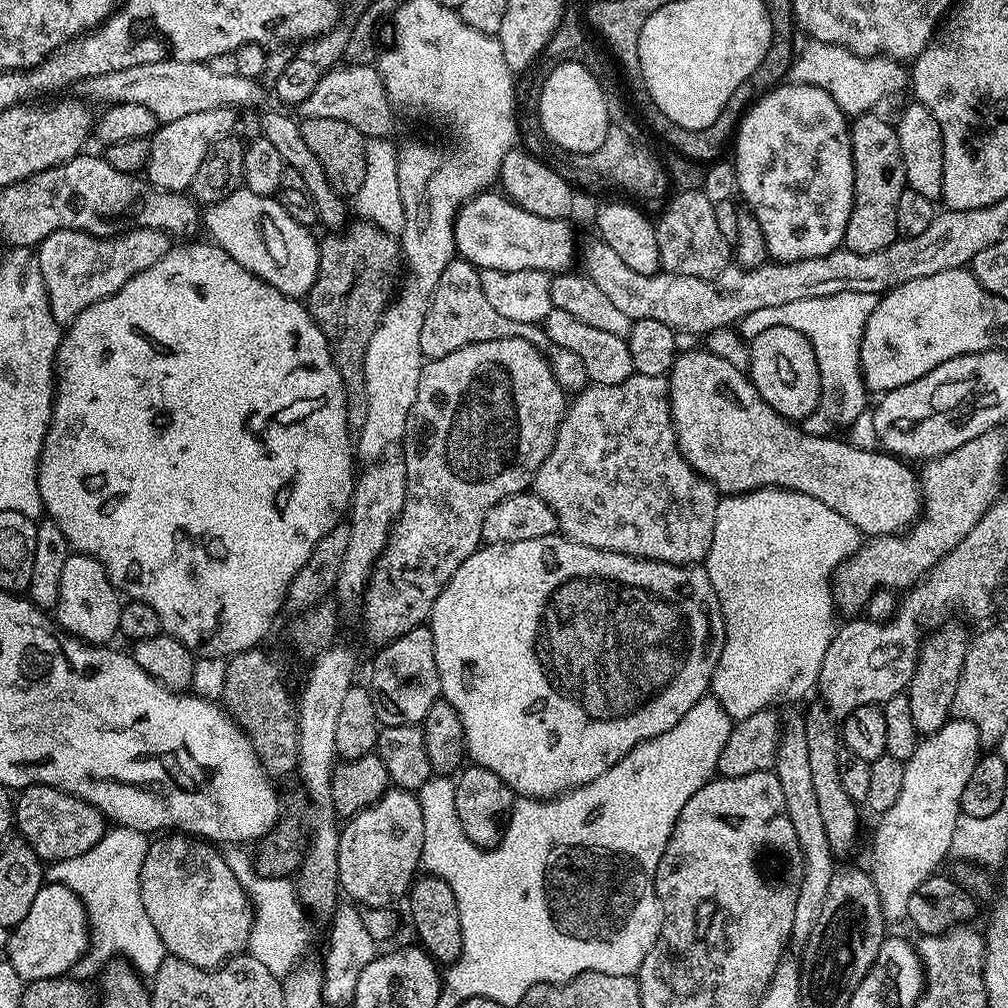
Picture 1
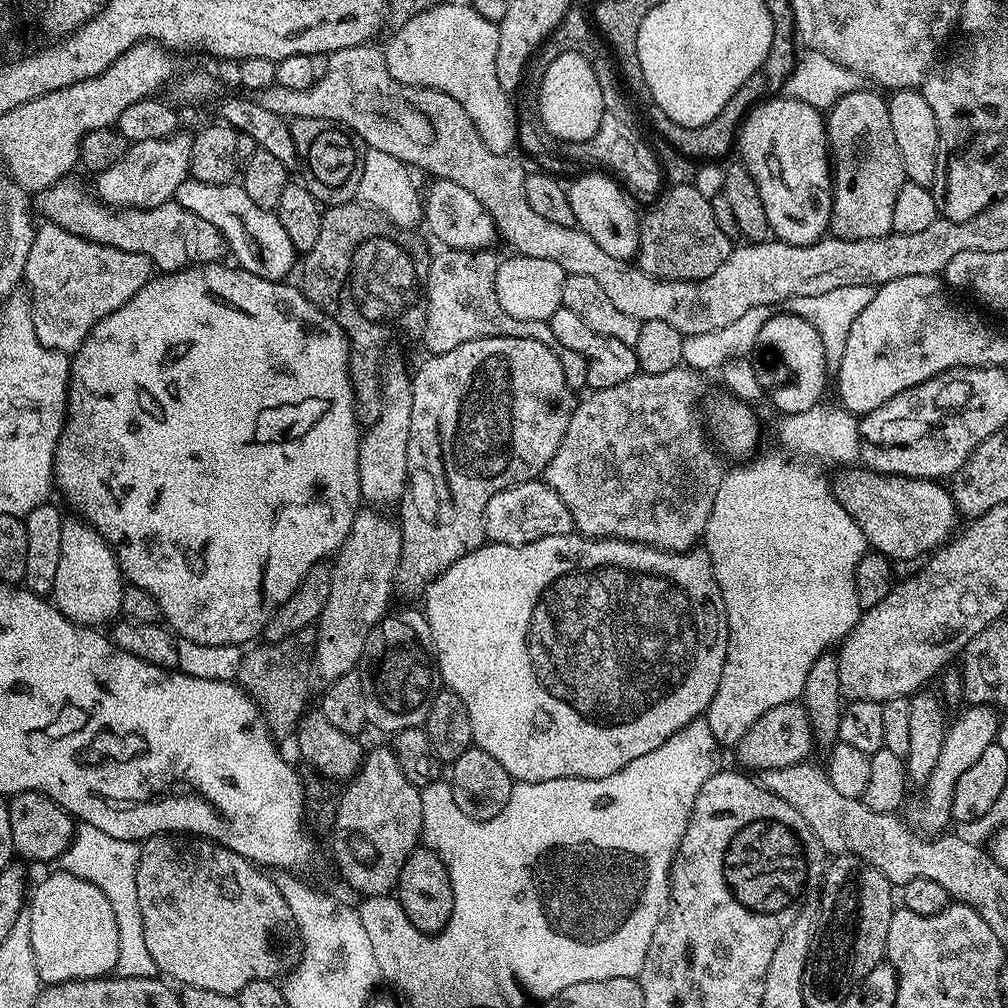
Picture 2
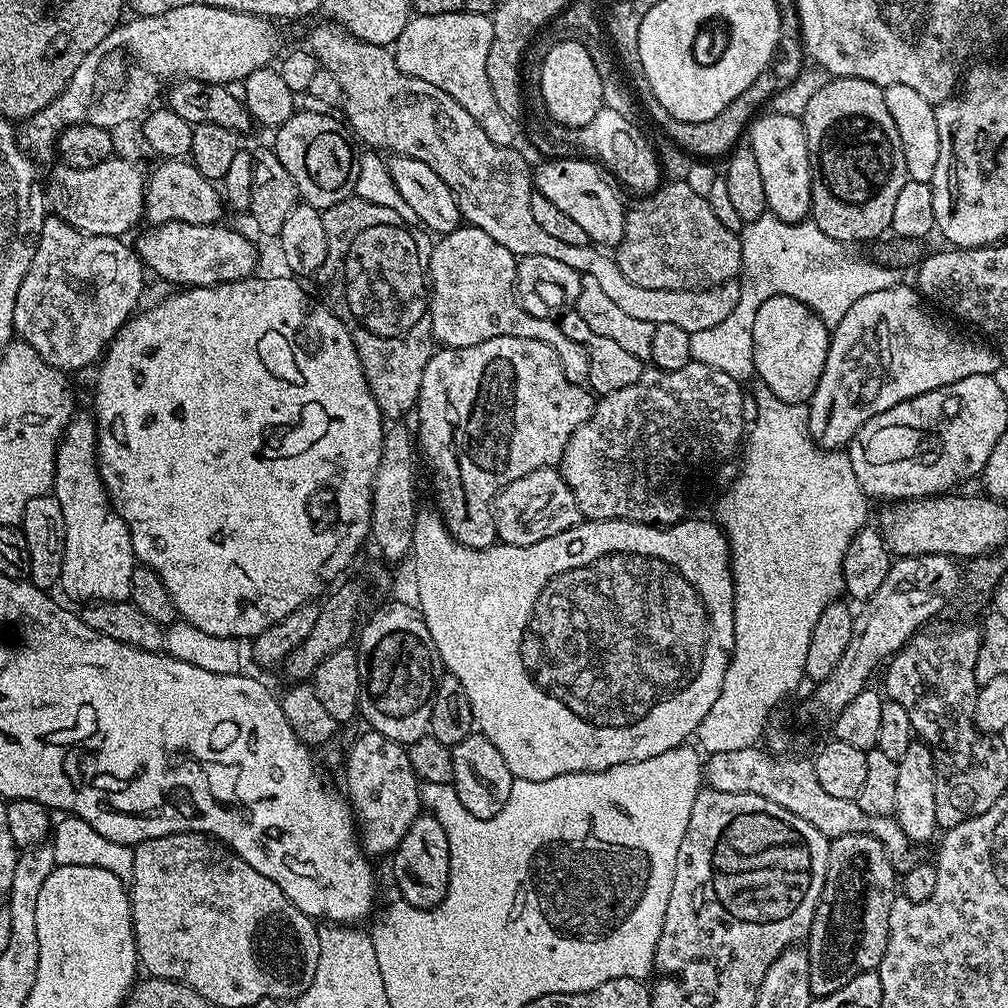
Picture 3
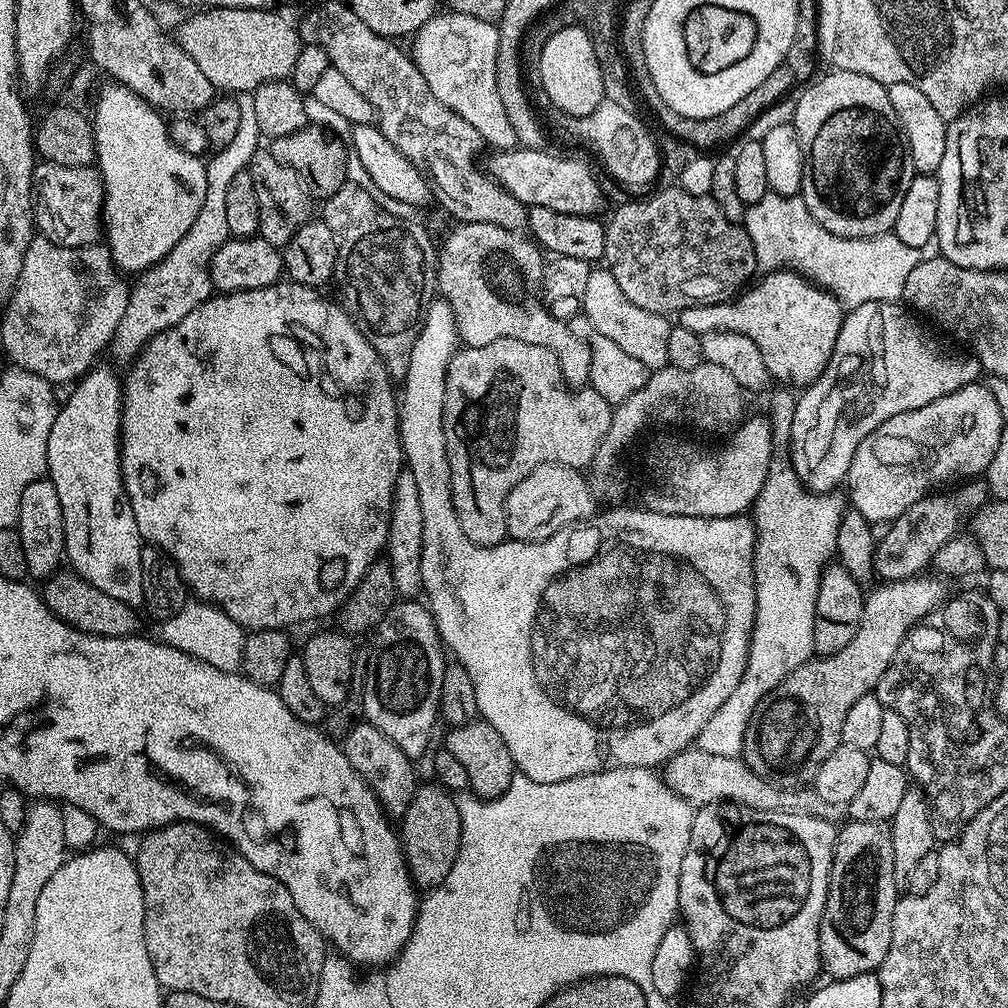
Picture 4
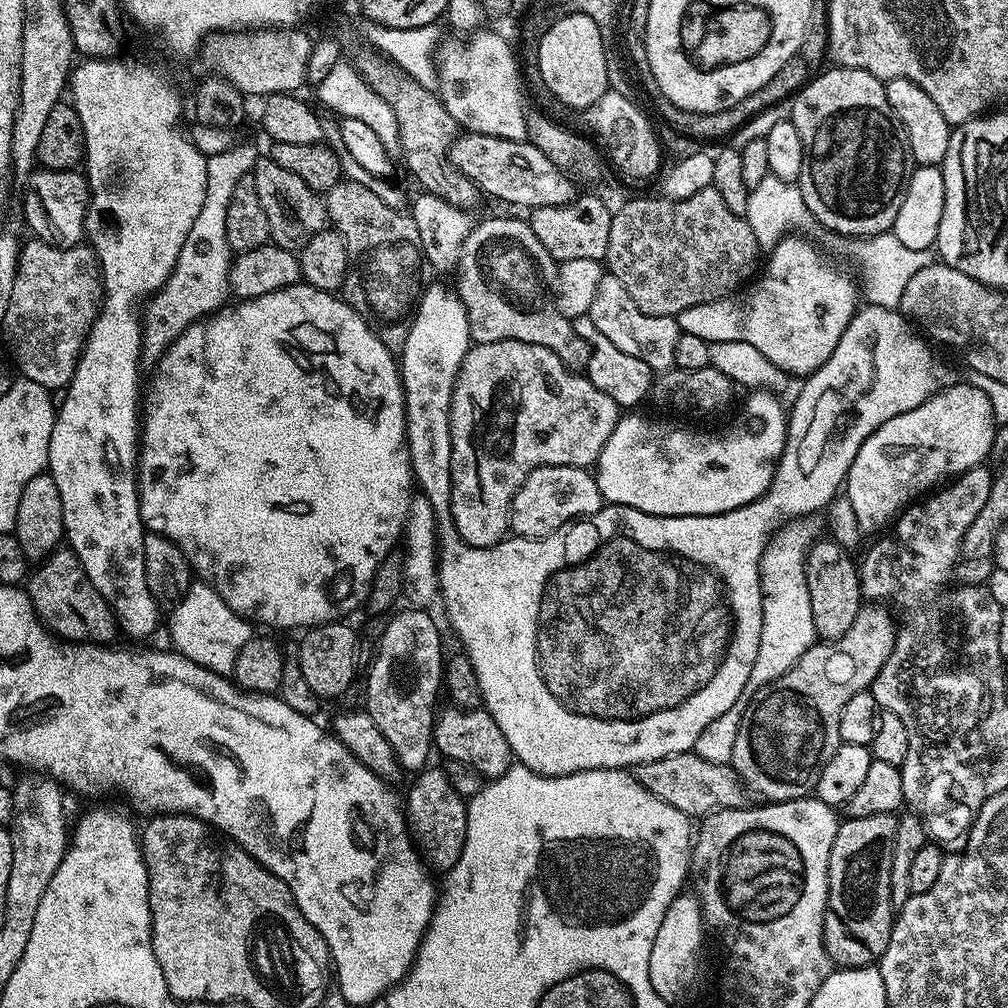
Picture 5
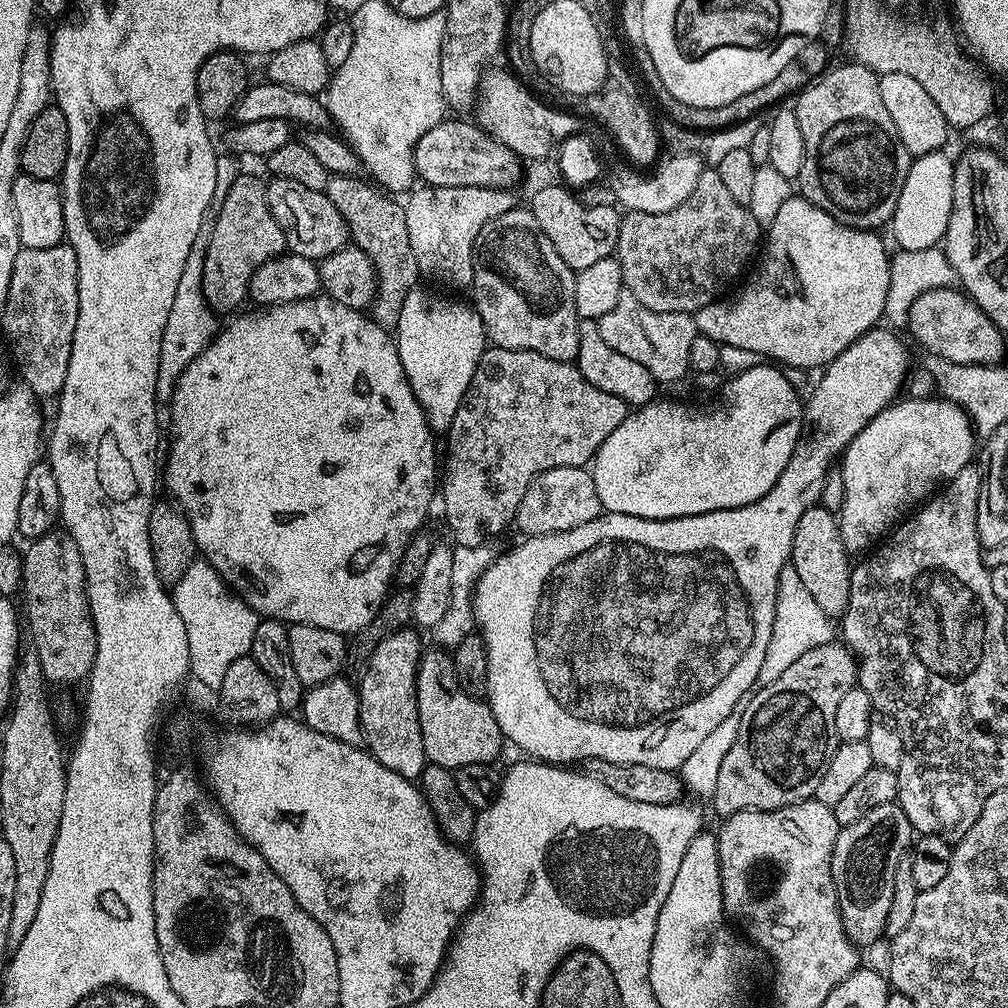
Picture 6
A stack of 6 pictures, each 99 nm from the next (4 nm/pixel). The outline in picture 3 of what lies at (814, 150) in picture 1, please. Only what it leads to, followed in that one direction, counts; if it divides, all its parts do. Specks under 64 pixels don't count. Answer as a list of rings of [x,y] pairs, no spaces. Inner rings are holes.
[[[771,110],[765,111],[752,121],[746,133],[746,143],[762,173],[768,212],[779,220],[791,224],[801,223],[812,211],[812,163],[806,146],[803,119]]]

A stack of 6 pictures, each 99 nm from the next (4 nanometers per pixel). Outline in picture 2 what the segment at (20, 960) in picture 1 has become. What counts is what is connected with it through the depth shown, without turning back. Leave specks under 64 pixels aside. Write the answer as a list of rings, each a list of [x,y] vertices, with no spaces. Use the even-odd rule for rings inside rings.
[[[52,870],[52,873],[33,887],[30,892],[30,903],[26,908],[30,918],[30,942],[34,946],[36,969],[45,985],[61,984],[67,980],[95,980],[98,976],[107,976],[118,962],[118,922],[106,894],[74,874]]]

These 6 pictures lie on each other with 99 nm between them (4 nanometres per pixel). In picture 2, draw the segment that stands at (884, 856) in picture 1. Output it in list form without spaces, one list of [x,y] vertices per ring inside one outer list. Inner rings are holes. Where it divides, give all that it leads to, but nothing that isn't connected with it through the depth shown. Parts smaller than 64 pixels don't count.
[[[974,704],[965,709],[965,712],[953,724],[951,721],[947,725],[942,742],[942,754],[938,754],[938,762],[930,778],[922,785],[924,801],[920,804],[921,825],[919,824],[919,827],[932,834],[947,829],[944,827],[952,820],[952,794],[958,778],[974,762],[978,762],[978,754],[982,754],[982,750],[986,750],[986,746],[990,746],[995,741],[996,734],[1000,730],[1000,716],[995,707],[987,704]]]

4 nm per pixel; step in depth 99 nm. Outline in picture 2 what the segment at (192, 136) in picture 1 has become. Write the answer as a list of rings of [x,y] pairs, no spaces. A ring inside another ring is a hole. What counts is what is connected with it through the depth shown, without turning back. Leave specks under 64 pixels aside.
[[[177,134],[164,140],[147,140],[129,144],[126,154],[110,166],[110,170],[95,177],[94,195],[102,204],[117,210],[130,208],[157,208],[175,197],[178,186],[190,176],[192,136]]]

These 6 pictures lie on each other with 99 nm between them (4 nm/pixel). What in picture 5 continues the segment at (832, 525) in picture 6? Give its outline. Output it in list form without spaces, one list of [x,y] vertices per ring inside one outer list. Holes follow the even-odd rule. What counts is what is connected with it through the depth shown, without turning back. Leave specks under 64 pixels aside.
[[[813,539],[804,554],[804,569],[806,570],[806,590],[810,590],[810,614],[814,614],[814,630],[821,641],[840,640],[846,630],[856,627],[856,619],[862,610],[860,594],[860,573],[857,561],[848,557],[849,549],[834,539]]]

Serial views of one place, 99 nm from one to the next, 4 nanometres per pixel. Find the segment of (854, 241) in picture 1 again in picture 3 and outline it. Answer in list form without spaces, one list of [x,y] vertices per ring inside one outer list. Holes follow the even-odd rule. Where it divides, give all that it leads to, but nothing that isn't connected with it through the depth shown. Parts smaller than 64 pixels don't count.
[[[837,76],[821,83],[814,98],[810,98],[810,106],[806,106],[802,119],[812,163],[811,223],[816,224],[822,234],[841,242],[879,241],[879,236],[892,227],[898,194],[909,180],[906,157],[902,154],[898,138],[898,126],[894,126],[894,118],[890,118],[890,110],[886,110],[884,89],[862,78]]]

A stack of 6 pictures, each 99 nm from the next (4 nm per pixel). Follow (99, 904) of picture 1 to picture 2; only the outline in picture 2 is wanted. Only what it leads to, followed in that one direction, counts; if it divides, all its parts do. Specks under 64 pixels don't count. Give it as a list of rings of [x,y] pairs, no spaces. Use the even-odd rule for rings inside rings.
[[[83,822],[75,825],[72,845],[54,861],[59,871],[74,874],[74,878],[82,878],[106,894],[118,922],[118,962],[114,972],[126,978],[157,975],[154,958],[150,958],[150,950],[146,950],[146,934],[142,934],[142,910],[138,910],[136,875],[139,861],[140,844],[137,841],[110,838],[110,834],[102,834],[102,830],[94,830],[94,826]]]

